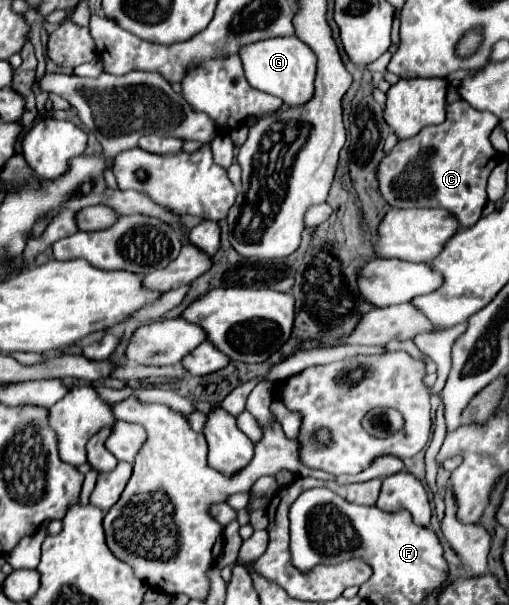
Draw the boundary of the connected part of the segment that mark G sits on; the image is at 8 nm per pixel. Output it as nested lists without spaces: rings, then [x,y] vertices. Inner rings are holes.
[[[298,36],[260,40],[260,42],[254,42],[252,46],[244,46],[244,50],[240,50],[238,56],[242,60],[244,74],[250,86],[278,96],[280,100],[284,100],[286,106],[300,106],[308,102],[308,98],[312,98],[316,56]]]

